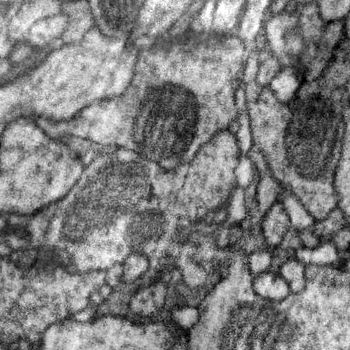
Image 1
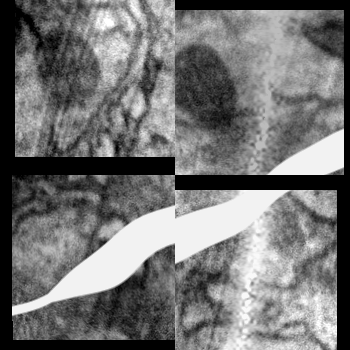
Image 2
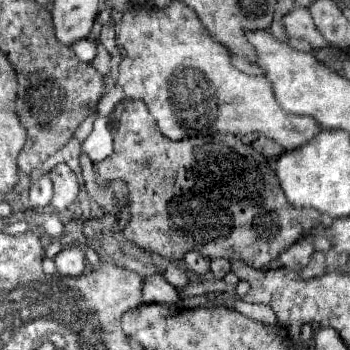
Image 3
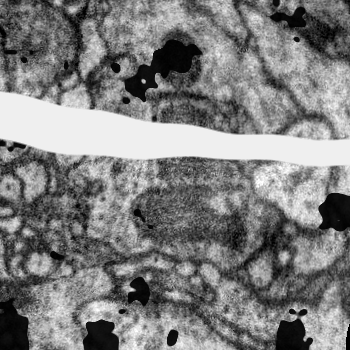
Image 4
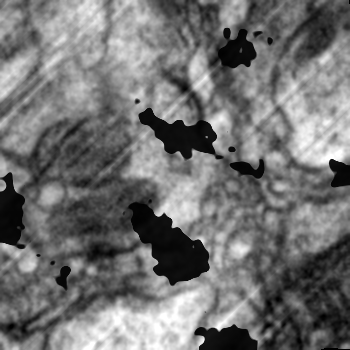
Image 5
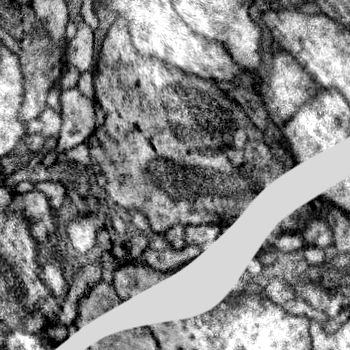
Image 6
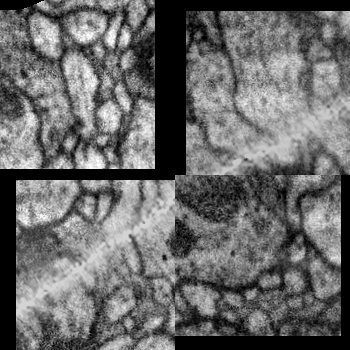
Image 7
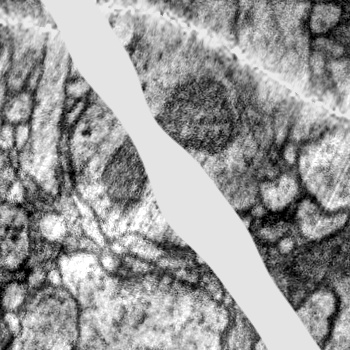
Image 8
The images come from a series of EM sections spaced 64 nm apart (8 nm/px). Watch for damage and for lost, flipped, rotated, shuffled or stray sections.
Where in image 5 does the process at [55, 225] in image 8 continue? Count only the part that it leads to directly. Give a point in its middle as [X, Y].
[242, 245]

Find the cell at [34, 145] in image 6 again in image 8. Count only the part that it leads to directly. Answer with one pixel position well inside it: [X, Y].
[3, 139]

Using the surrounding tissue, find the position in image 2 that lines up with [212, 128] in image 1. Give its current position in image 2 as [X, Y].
[173, 67]

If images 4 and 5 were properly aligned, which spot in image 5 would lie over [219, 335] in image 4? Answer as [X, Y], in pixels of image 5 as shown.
[68, 321]

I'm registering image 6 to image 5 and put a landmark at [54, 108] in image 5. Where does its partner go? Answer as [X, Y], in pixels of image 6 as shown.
[243, 71]

